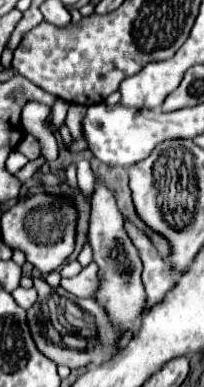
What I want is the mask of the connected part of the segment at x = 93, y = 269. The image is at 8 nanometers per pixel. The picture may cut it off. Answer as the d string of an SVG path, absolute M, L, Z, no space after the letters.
M92 263L86 269L82 269L76 277L62 279L60 285L76 297L92 297L94 291L98 289L98 275L96 273L98 273L98 267L96 267L96 263Z

